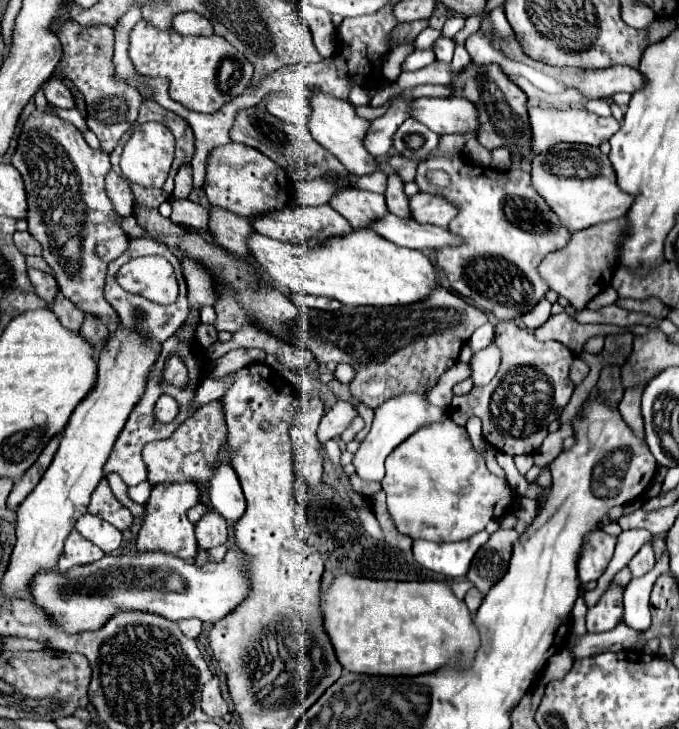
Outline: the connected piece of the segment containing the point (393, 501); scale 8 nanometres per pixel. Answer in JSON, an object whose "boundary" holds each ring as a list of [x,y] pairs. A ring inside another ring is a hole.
{"boundary":[[[449,418],[413,432],[386,458],[385,470],[381,486],[387,494],[387,508],[397,530],[413,540],[467,540],[485,530],[487,522],[495,518],[495,508],[507,508],[513,500],[511,488],[493,476],[485,460],[473,450],[467,430]]]}

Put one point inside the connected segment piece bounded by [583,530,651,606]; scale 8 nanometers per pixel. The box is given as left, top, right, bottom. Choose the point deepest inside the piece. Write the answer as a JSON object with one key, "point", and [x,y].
{"point":[628,544]}

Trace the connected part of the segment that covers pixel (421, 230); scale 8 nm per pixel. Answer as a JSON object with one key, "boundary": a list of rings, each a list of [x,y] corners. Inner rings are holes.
{"boundary":[[[387,214],[379,220],[373,220],[369,230],[377,232],[379,236],[391,240],[397,246],[413,248],[413,250],[435,250],[447,244],[457,244],[459,238],[447,228],[431,226],[431,224],[419,224],[409,218],[399,218],[395,214]]]}

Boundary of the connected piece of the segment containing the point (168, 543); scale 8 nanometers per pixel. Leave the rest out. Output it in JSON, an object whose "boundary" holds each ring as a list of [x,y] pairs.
{"boundary":[[[157,484],[145,504],[145,520],[137,536],[137,552],[165,552],[191,562],[197,556],[195,526],[187,520],[187,508],[195,506],[201,492],[195,484]]]}

